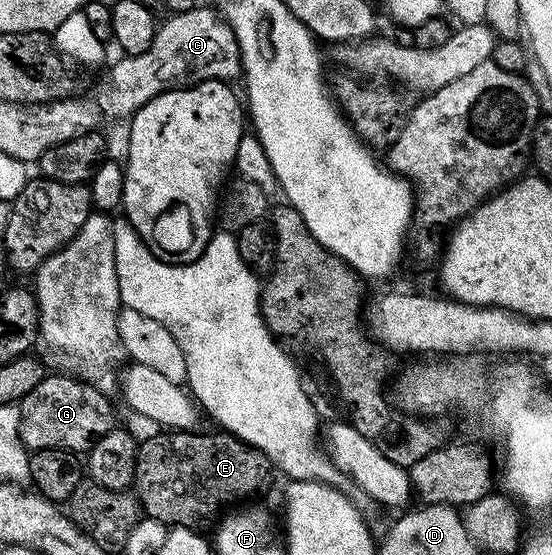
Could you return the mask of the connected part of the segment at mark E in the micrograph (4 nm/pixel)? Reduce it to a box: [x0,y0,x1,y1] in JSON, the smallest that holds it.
[133,432,273,531]

